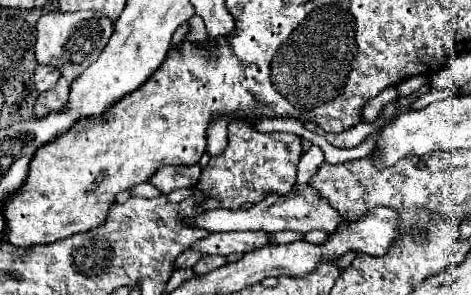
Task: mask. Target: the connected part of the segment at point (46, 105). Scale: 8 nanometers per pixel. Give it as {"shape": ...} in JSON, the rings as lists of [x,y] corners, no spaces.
{"shape":[[[61,78],[53,90],[47,90],[47,92],[41,92],[37,102],[35,102],[35,116],[43,118],[51,112],[59,112],[65,108],[67,100],[69,100],[69,82],[65,78]]]}

